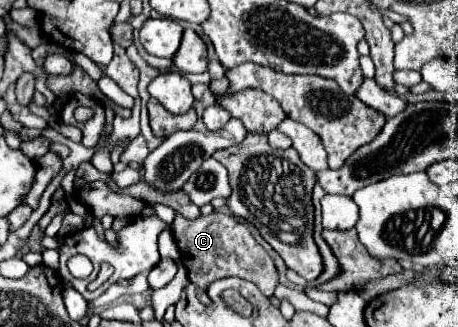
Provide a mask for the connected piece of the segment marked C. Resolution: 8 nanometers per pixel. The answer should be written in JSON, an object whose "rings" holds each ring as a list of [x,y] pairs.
{"rings":[[[214,212],[210,216],[200,216],[196,220],[186,220],[176,214],[174,220],[174,240],[180,248],[182,262],[188,268],[190,280],[200,288],[200,300],[204,304],[210,302],[206,296],[206,286],[218,278],[238,276],[244,280],[254,282],[262,294],[272,296],[274,286],[278,284],[278,272],[274,268],[272,258],[266,254],[266,250],[252,238],[250,230],[244,222],[236,220],[230,214]]]}

